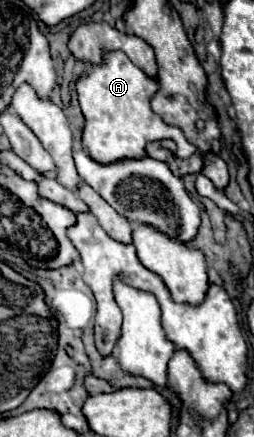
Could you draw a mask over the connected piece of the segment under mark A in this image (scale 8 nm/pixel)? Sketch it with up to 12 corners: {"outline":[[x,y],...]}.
{"outline":[[105,51],[75,85],[83,147],[101,165],[147,157],[147,143],[195,147],[151,99],[159,83]]}

